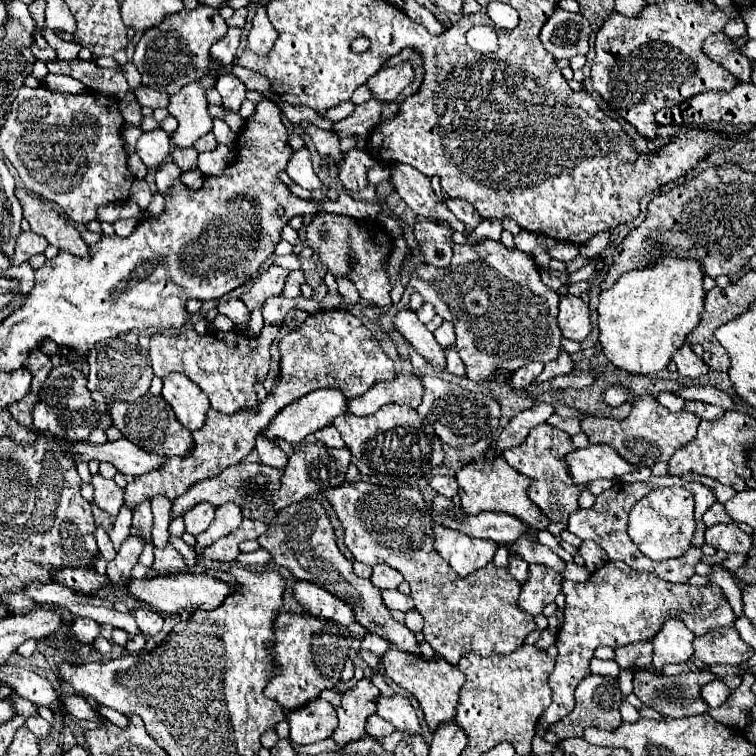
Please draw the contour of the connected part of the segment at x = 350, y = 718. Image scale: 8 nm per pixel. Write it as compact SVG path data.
M369 678L359 680L353 690L345 692L341 706L335 708L337 712L337 732L333 732L333 740L337 744L345 744L349 740L357 740L361 736L365 736L365 722L371 714L375 714L373 700L381 696L379 688L373 686L373 682Z

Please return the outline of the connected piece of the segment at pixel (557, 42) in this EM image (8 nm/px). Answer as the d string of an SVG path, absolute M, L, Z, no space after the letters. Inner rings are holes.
M555 8L551 18L541 28L541 44L553 58L573 58L589 52L591 24L581 14L571 14Z

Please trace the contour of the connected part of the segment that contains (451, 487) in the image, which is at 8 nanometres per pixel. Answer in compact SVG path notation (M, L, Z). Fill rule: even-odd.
M437 474L429 480L429 486L437 492L437 494L443 494L447 498L455 496L457 494L457 482L453 480L453 476L447 476L447 474Z

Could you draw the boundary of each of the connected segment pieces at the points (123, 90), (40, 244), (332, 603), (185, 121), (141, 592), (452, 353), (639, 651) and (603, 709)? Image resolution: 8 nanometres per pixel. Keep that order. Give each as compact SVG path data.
M49 60L45 62L47 70L53 74L67 74L71 78L77 78L83 82L87 88L95 92L105 92L107 96L117 96L123 98L129 90L125 74L113 68L99 68L93 62L83 62L83 60L73 60L73 62L57 62Z
M21 232L21 236L17 238L17 246L15 246L15 256L13 256L13 264L21 264L27 262L31 256L45 252L47 248L47 240L35 232Z
M297 582L293 586L297 602L303 606L305 612L311 612L313 616L333 620L343 626L351 626L355 622L355 616L349 608L349 604L343 604L343 600L337 600L331 592L325 592L323 588L309 584L309 582Z
M209 60L209 68L205 72L205 76L193 84L187 84L185 88L181 88L177 94L169 96L169 114L175 116L179 120L179 128L175 130L175 134L171 136L175 146L193 146L193 142L211 132L213 120L207 112L209 102L205 98L207 90L215 88L217 78L213 76L213 72L217 72L217 60Z
M167 574L167 576L153 576L153 578L131 578L129 586L127 586L127 592L149 604L151 608L155 608L157 612L167 612L167 614L181 614L181 612L187 612L187 614L193 614L195 610L215 610L223 600L225 596L231 594L231 588L221 582L221 580L215 580L207 574Z
M443 348L446 356L446 369L456 375L462 376L465 374L465 366L458 352L452 348Z
M641 640L637 644L623 646L623 648L615 650L615 654L617 654L615 662L621 668L629 668L629 670L635 672L635 670L651 666L651 652L653 652L653 642L651 640Z
M587 676L579 682L577 690L575 690L575 700L577 700L577 706L575 710L561 718L559 722L555 722L553 726L547 728L547 734L545 734L545 740L551 742L551 744L559 744L567 738L573 738L573 736L581 736L585 728L589 726L597 726L597 728L605 728L605 730L613 730L621 724L621 716L619 716L619 704L623 702L623 696L619 692L619 680L615 676Z

